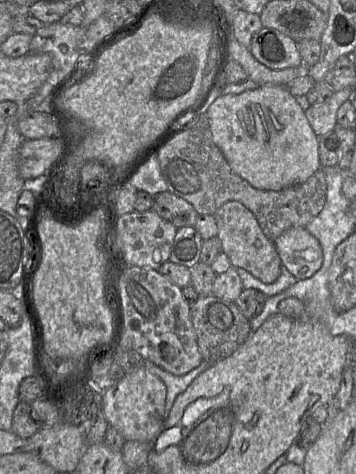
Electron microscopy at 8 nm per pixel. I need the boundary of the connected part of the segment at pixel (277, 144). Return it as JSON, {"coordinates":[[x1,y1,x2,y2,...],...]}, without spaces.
{"coordinates":[[282,85,218,96,206,115,214,144,232,171,258,190,281,191,306,182,321,168,318,136,296,98]]}

